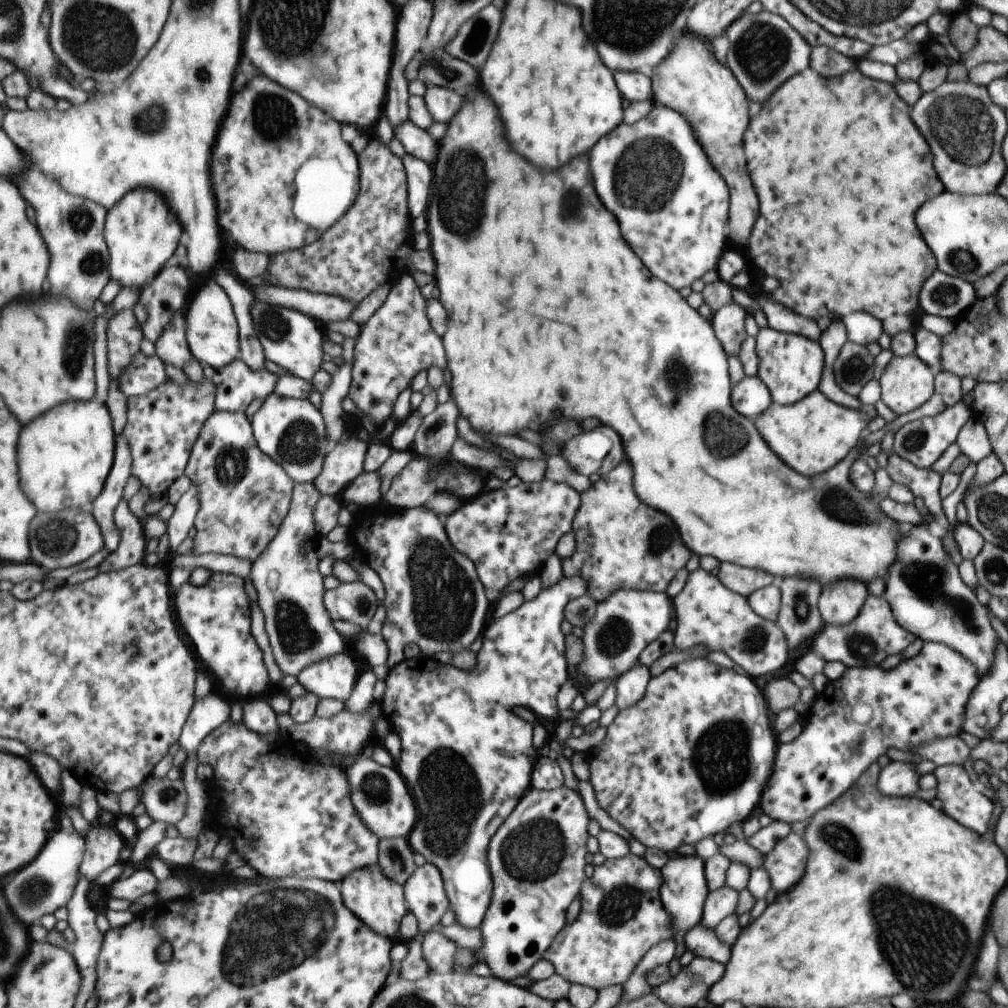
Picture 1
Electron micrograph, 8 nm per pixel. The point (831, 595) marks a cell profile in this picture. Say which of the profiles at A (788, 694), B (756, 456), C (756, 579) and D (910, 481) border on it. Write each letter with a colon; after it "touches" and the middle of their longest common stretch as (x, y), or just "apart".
A: apart
B: touches (844, 578)
C: apart
D: apart

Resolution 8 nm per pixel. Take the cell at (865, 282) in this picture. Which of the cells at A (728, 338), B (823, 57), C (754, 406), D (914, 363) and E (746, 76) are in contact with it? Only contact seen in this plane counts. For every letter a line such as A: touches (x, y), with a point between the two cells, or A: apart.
A: apart
B: touches (830, 77)
C: apart
D: apart
E: touches (773, 92)

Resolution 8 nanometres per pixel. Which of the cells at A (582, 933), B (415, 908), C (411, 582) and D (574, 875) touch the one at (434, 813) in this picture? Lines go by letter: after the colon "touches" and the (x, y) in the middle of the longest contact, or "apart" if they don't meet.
A: apart
B: touches (442, 881)
C: touches (397, 662)
D: touches (487, 906)

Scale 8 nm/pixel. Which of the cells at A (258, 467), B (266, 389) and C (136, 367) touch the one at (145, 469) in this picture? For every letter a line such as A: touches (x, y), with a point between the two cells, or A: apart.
A: touches (196, 441)
B: touches (216, 393)
C: touches (150, 391)

